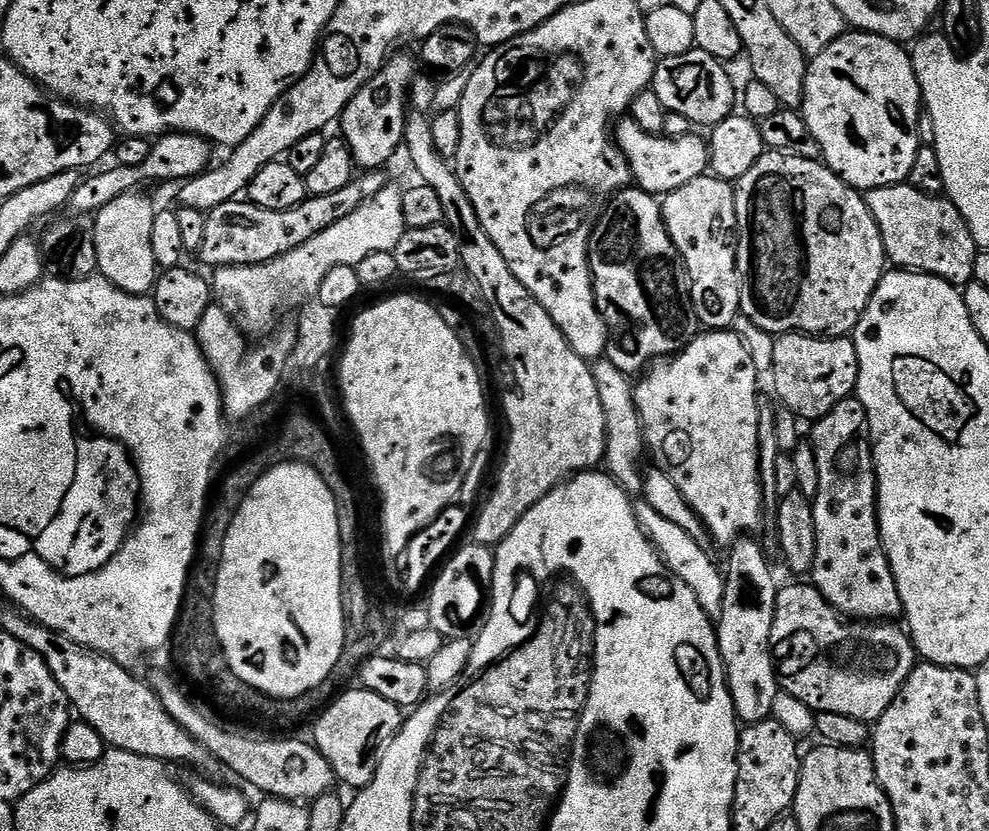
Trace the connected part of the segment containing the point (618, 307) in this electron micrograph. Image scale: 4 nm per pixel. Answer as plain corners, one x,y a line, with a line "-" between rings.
629,186
609,200
590,234
588,265
592,271
596,305
608,323
610,339
606,358
614,362
618,370
643,373
652,361
675,356
700,335
702,325
692,305
692,285
688,282
684,259
664,224
661,201
653,193
644,192
639,186

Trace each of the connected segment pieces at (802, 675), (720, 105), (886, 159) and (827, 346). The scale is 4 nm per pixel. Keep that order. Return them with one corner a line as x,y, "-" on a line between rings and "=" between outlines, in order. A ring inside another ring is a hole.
796,583
800,584
788,584
785,588
783,585
776,594
772,658
776,662
779,687
798,698
798,702
806,702
815,713
846,714
846,718
865,722
879,720
918,663
911,635
903,627
895,628
897,625
892,622
853,622
828,605
815,584
=
694,47
686,54
663,57
657,63
650,88
658,94
658,98
662,98
662,106
669,112
682,114
682,118
686,118
693,126
714,126
733,115
735,108
732,107
738,104
738,88
732,85
724,68
727,67
721,61
=
848,30
817,56
811,57
804,79
804,103
802,118
818,142
823,163
851,188
871,190
891,184
903,184
910,170
914,170
914,158
922,147
918,138
918,122
922,111
922,97
918,78
914,74
911,55
904,52
895,40
876,36
872,32
=
786,332
776,336
774,362
770,373
776,387
775,399
801,421
821,420
834,406
849,399
858,382
858,350
850,338
806,336
803,332

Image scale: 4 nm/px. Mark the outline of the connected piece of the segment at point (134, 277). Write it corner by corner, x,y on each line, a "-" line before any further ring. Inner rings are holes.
130,191
114,198
109,205
95,213
96,225
91,225
94,242
98,250
96,267
118,290
135,296
147,296
156,285
158,269
154,262
154,246
150,237
154,234
154,218
158,211
139,191

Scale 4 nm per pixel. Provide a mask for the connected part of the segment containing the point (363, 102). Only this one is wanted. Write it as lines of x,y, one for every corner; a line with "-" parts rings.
389,55
384,62
384,69
374,77
346,106
343,116
338,121
342,139
350,146
352,157
360,170
380,170
384,163
397,151
401,151
404,143
404,131
410,115
408,108
408,87
416,76
417,61
408,56

